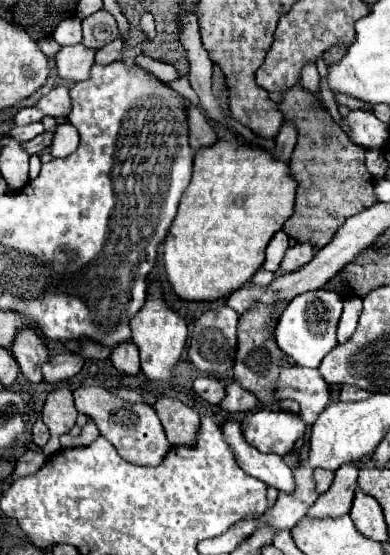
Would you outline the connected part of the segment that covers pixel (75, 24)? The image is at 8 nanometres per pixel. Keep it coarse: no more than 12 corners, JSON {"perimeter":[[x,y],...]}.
{"perimeter":[[66,18],[54,30],[60,46],[82,42],[82,20]]}

